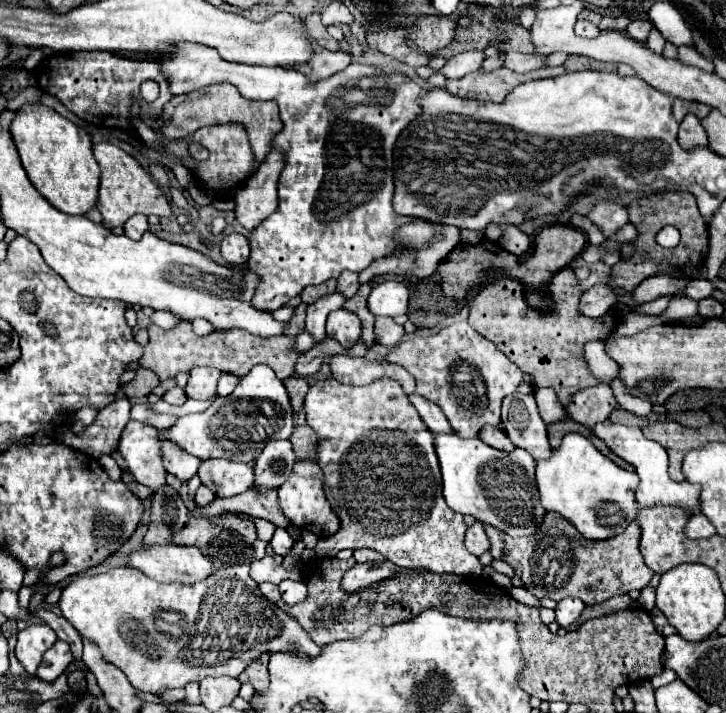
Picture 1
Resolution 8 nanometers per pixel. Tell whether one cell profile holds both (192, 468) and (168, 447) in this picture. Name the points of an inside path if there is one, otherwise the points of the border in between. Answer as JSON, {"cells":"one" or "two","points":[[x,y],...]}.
{"cells":"one","points":[[176,463]]}

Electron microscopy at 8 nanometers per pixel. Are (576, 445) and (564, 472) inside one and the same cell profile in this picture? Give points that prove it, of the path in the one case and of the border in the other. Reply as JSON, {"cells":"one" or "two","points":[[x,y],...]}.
{"cells":"one","points":[[574,461]]}

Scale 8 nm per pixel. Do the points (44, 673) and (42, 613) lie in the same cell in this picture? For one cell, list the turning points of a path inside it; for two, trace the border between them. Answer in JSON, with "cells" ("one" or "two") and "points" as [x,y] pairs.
{"cells":"two","points":[[57,639],[65,640],[66,642],[68,642],[72,654]]}

